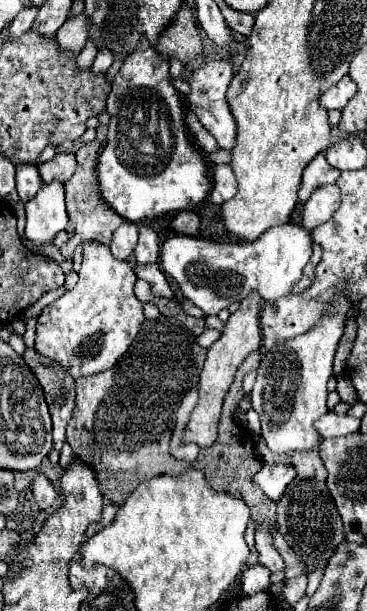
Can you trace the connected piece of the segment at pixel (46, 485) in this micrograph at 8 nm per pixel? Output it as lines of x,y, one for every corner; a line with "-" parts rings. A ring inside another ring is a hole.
35,474
33,482
31,482
31,490
33,490
35,502
39,504
41,510
47,510
47,508
53,506
55,498
57,498
57,492
55,492
53,484
49,482
49,478
45,474

